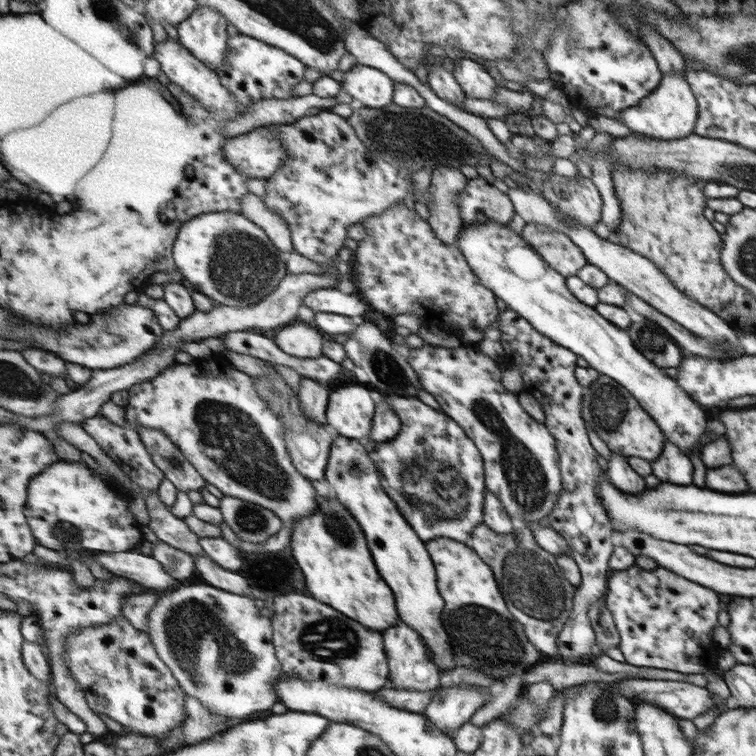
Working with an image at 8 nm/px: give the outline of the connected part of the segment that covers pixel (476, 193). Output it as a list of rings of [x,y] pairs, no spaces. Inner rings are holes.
[[[480,176],[466,181],[458,193],[458,206],[463,226],[492,221],[507,224],[516,213],[510,196]]]

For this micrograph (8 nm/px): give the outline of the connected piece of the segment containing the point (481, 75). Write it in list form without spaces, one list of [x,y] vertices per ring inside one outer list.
[[[454,59],[453,79],[455,79],[465,95],[470,97],[494,100],[498,84],[478,60]]]

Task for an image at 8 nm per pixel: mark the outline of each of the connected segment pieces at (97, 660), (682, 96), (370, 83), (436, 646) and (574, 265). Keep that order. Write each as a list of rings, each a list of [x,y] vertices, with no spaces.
[[[127,617],[107,625],[92,626],[76,632],[68,646],[68,666],[87,691],[88,702],[96,712],[104,713],[138,733],[165,736],[188,721],[188,694],[175,671],[160,656],[149,632],[136,628]]]
[[[670,71],[664,73],[658,89],[644,97],[635,107],[620,111],[622,123],[624,123],[631,132],[638,132],[640,136],[672,141],[681,139],[692,134],[695,126],[698,124],[699,103],[691,90],[691,84],[687,82],[685,73]]]
[[[360,64],[345,72],[343,81],[337,88],[371,109],[386,107],[386,104],[392,102],[392,92],[395,92],[394,82],[389,75],[376,67]]]
[[[341,434],[331,446],[330,460],[327,462],[326,481],[332,495],[347,507],[356,520],[364,526],[368,546],[372,546],[375,564],[387,585],[394,591],[399,618],[423,635],[432,658],[439,667],[440,674],[452,673],[458,662],[451,638],[446,628],[440,624],[440,612],[446,608],[446,600],[438,594],[438,578],[434,574],[434,564],[426,552],[424,542],[416,536],[410,524],[402,518],[396,504],[390,500],[376,471],[374,461],[370,459],[364,441],[351,439]]]
[[[527,224],[522,235],[561,275],[576,276],[587,263],[580,247],[558,230],[544,224]]]

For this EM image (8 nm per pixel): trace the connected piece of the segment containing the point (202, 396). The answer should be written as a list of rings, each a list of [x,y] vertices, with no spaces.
[[[209,355],[192,364],[174,363],[154,379],[134,385],[128,391],[126,414],[132,427],[164,430],[186,453],[187,459],[194,463],[200,474],[224,495],[260,503],[276,511],[286,524],[292,525],[298,518],[308,516],[312,510],[319,508],[319,498],[314,498],[310,480],[296,472],[298,467],[288,446],[287,424],[256,388],[256,377],[238,370],[224,355]]]

